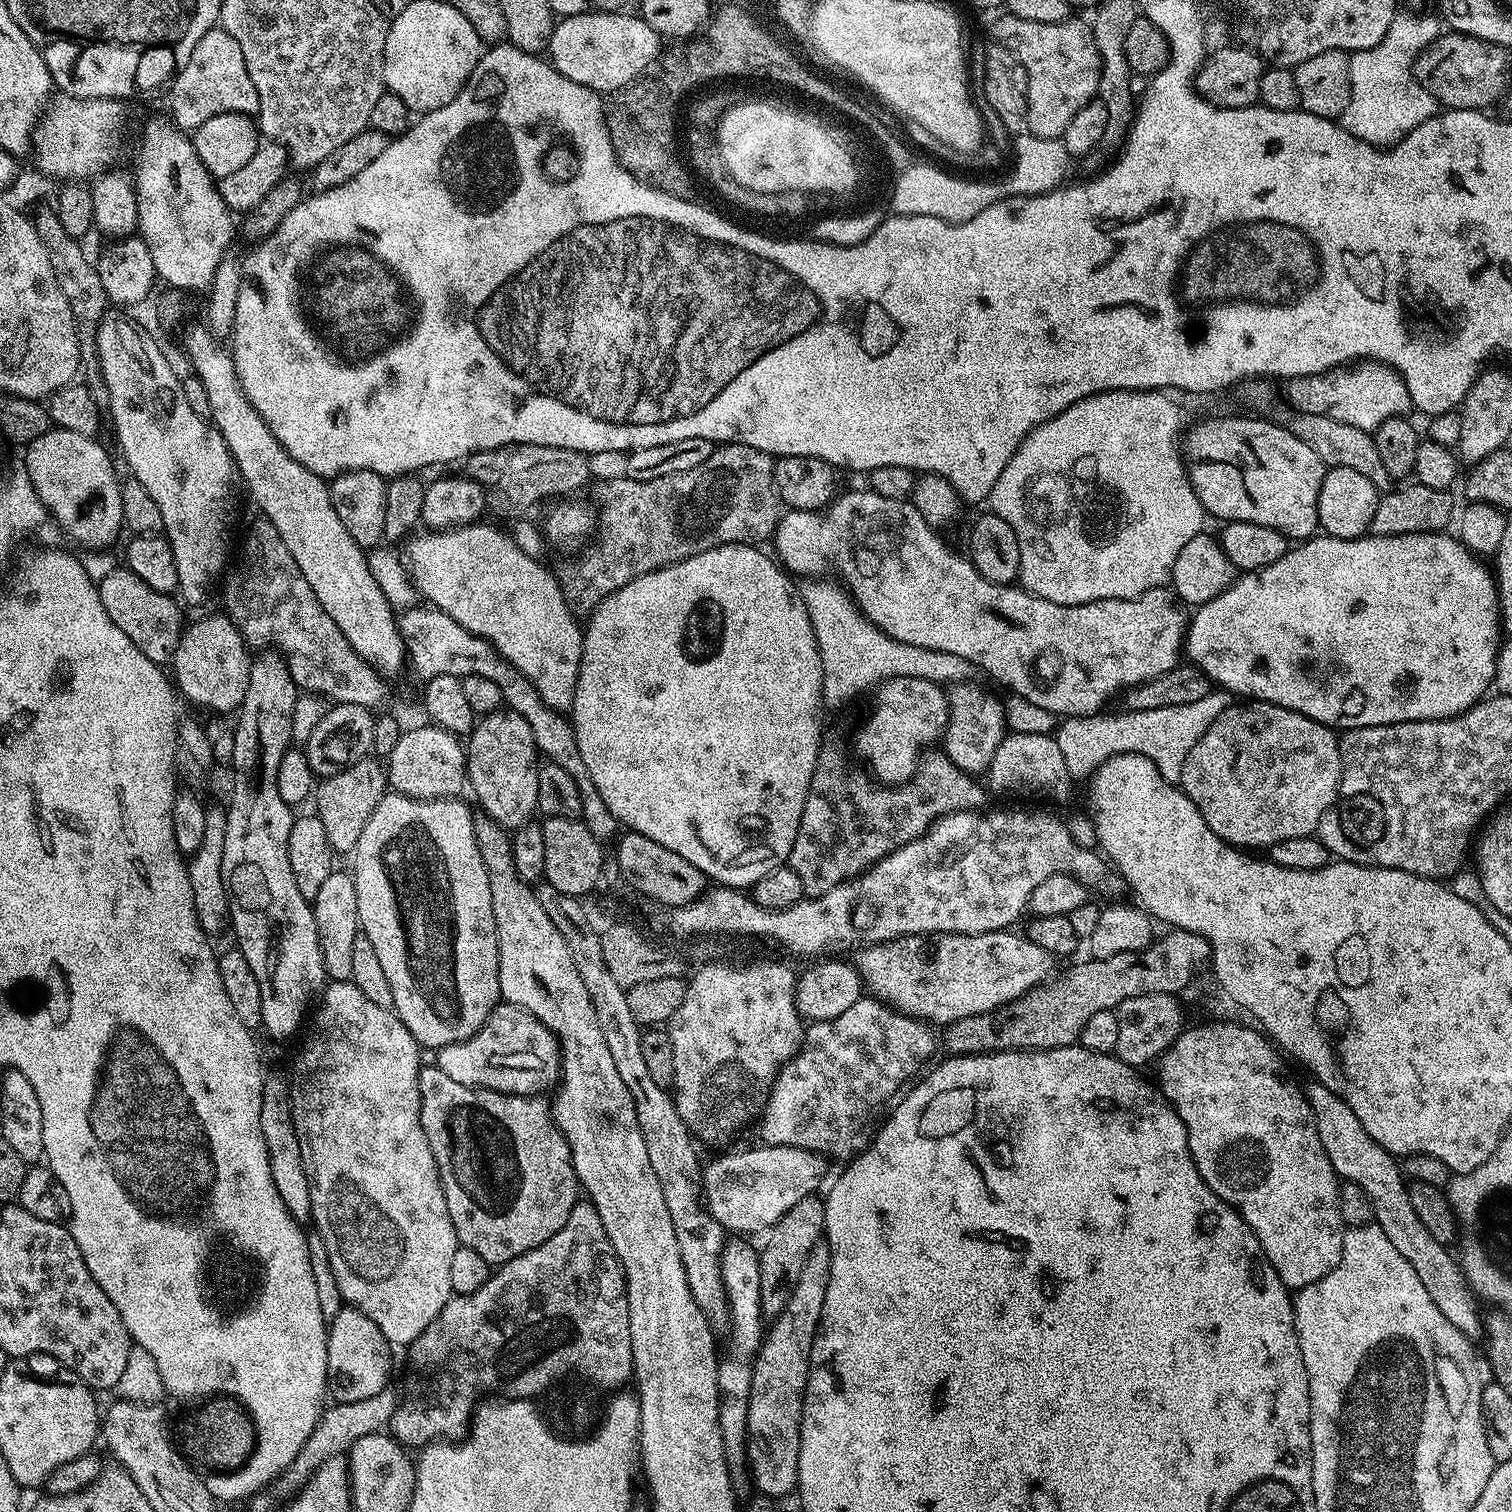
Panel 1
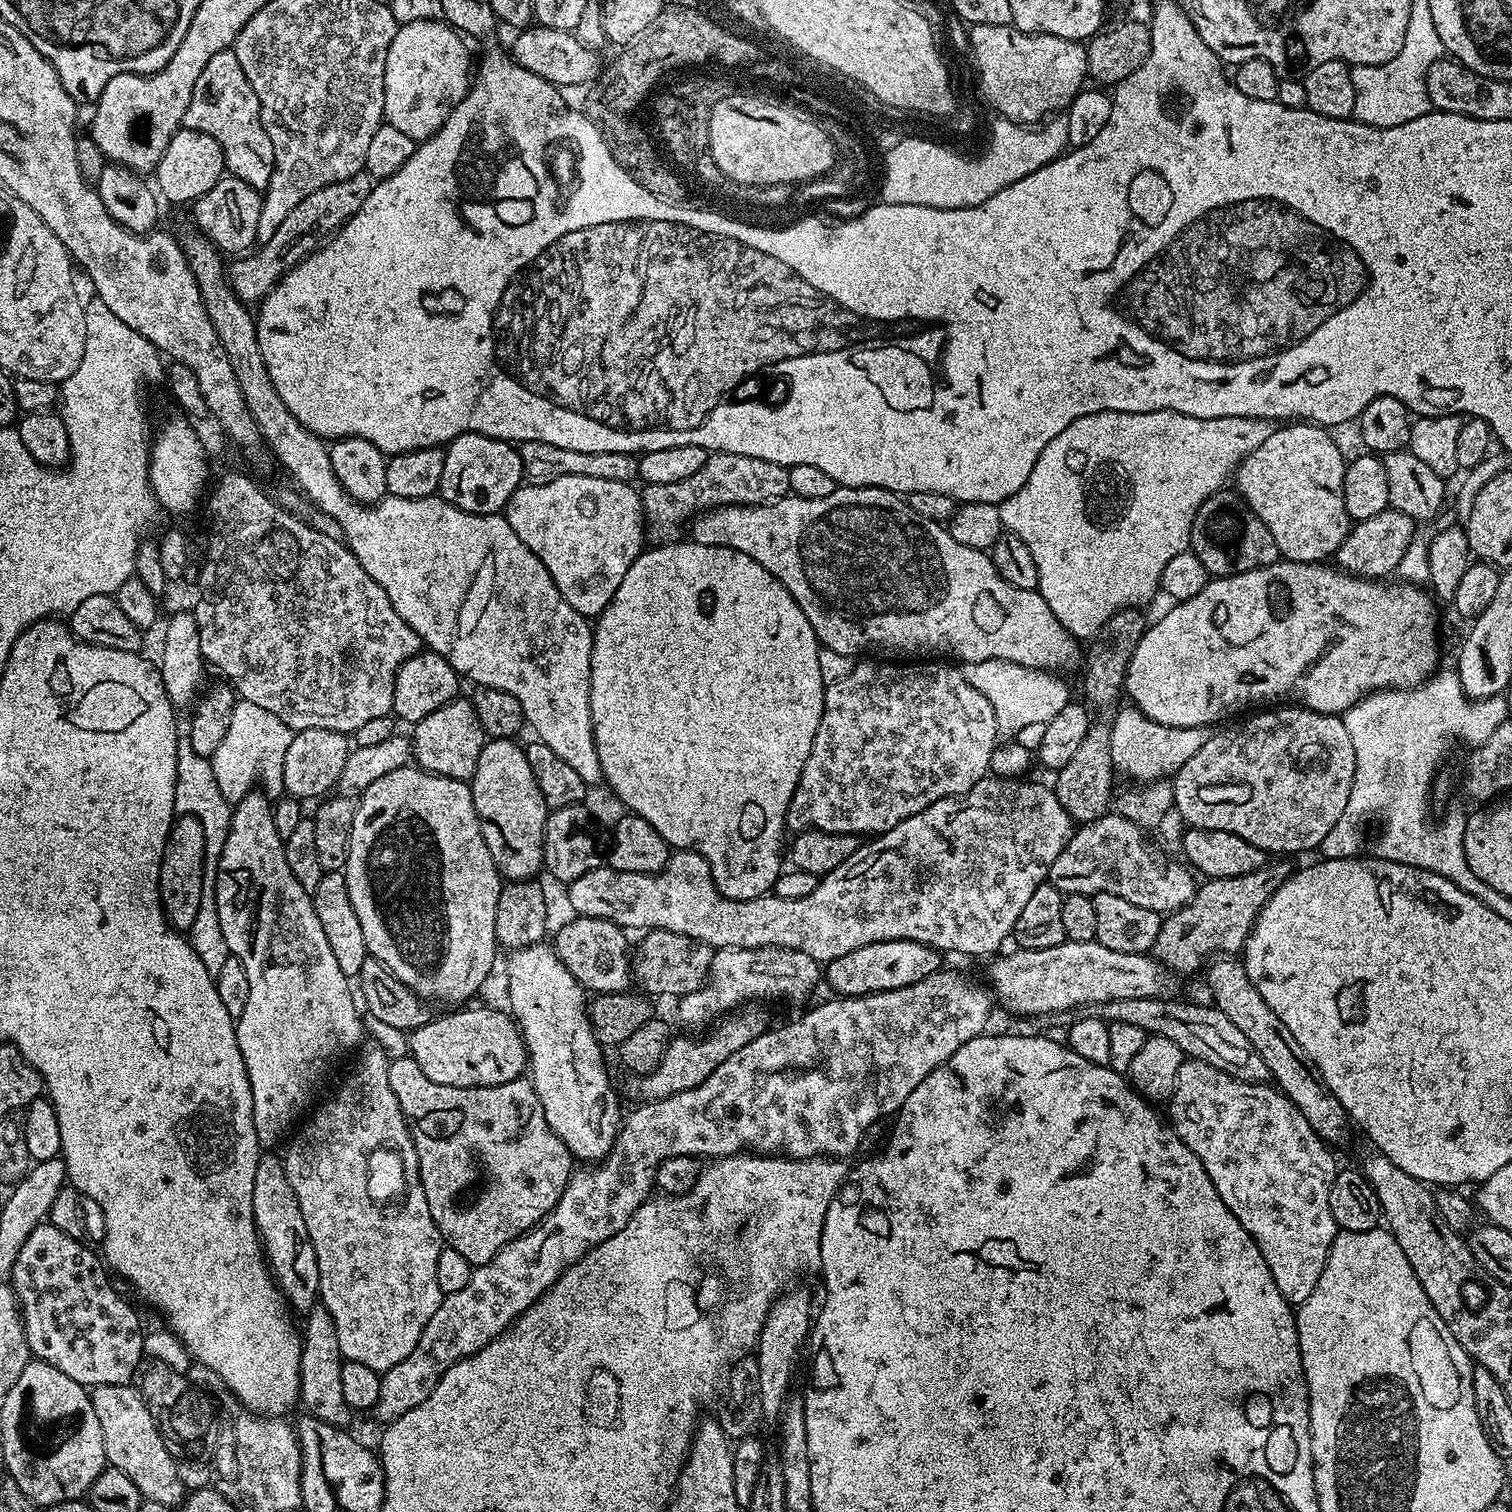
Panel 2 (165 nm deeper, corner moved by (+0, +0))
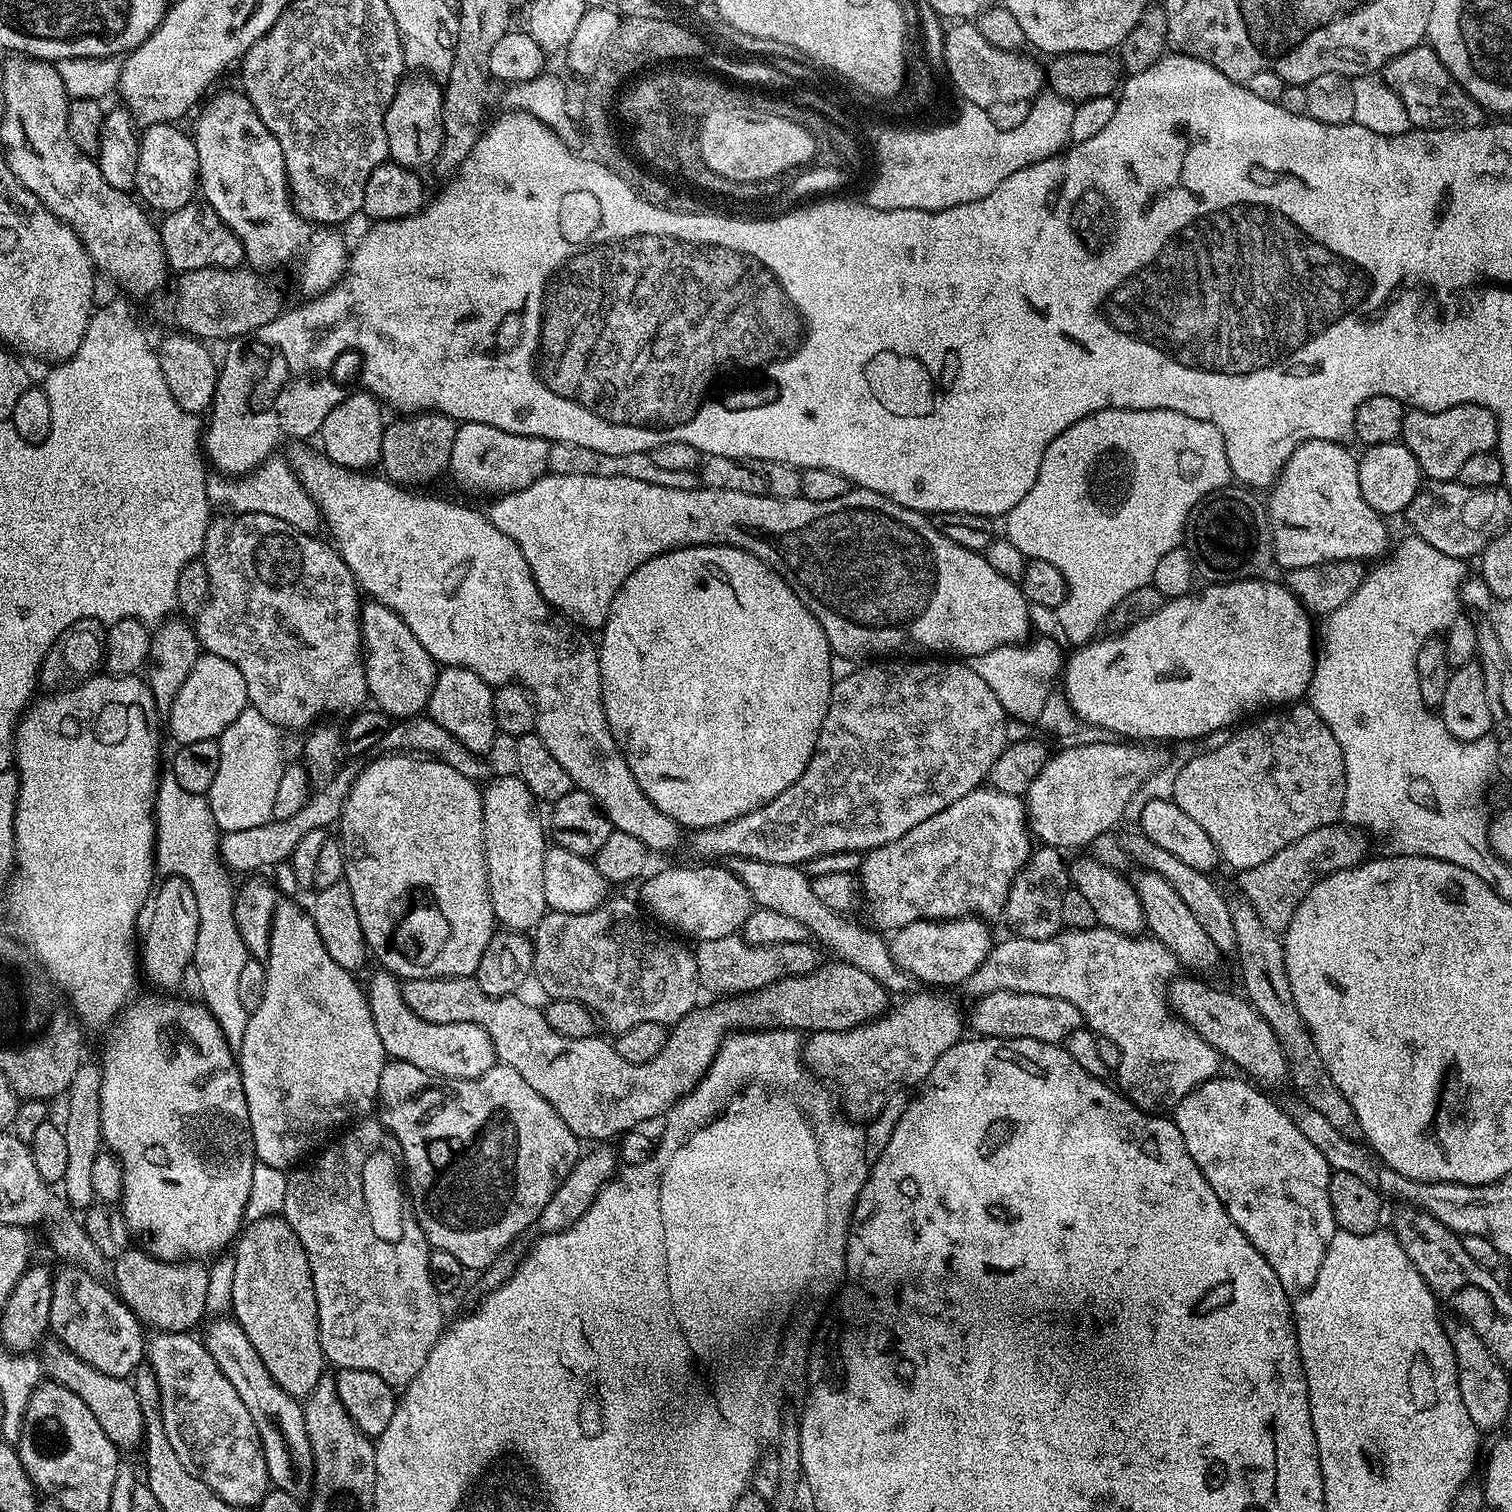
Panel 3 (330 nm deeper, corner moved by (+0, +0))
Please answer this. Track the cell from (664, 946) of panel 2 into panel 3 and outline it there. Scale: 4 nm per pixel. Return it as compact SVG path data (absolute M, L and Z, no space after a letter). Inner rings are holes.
M739 935L702 940L695 945L696 966L700 970L700 983L716 994L747 994L757 992L765 984L785 980L788 976L805 976L822 963L821 949L812 942L778 943L757 946Z

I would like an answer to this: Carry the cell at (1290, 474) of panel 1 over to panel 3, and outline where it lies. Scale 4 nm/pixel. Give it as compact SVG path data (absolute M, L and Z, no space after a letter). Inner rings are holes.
M1335 440L1299 444L1272 485L1272 497L1266 500L1268 525L1272 527L1274 560L1282 569L1318 566L1331 560L1376 562L1389 551L1385 517L1362 498L1357 457L1344 448Z

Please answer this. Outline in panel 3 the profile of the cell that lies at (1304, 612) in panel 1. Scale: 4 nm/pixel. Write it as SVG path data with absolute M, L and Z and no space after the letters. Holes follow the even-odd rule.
M1253 578L1250 580L1229 580L1227 584L1209 583L1208 588L1193 590L1187 596L1179 596L1177 600L1168 600L1150 618L1137 624L1131 624L1119 634L1090 641L1079 645L1076 652L1067 657L1062 669L1062 684L1064 680L1064 696L1072 707L1072 712L1085 725L1102 727L1108 734L1116 738L1127 738L1132 742L1168 742L1164 740L1196 740L1210 735L1212 731L1231 729L1239 725L1243 716L1256 712L1259 708L1271 709L1273 706L1288 706L1299 701L1308 691L1312 681L1312 671L1316 668L1316 653L1318 651L1318 636L1312 632L1313 617L1308 609L1301 604L1291 590L1283 583L1275 584L1269 578Z

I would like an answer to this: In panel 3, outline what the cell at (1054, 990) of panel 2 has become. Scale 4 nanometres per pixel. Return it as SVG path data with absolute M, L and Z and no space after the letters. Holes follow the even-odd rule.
M1183 976L1168 986L1168 1003L1172 1005L1173 1012L1185 1020L1215 1052L1219 1052L1227 1063L1229 1060L1237 1064L1245 1072L1241 1073L1257 1085L1268 1089L1286 1084L1289 1079L1286 1054L1282 1054L1282 1046L1278 1038L1274 1038L1274 1030L1270 1030L1270 1022L1258 1014L1253 1004L1243 995L1235 996L1232 992L1223 992L1220 988L1211 988L1200 980Z

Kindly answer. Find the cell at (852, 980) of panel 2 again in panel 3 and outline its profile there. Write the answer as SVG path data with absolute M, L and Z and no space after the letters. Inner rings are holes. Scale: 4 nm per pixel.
M959 916L957 920L919 920L895 929L888 940L892 960L906 974L914 974L921 985L963 985L986 962L994 943L994 935L983 919Z

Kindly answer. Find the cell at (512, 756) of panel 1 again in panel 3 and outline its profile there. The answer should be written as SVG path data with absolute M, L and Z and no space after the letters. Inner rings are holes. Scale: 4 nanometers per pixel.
M519 775L489 779L483 789L484 853L488 893L497 925L509 932L531 933L543 918L548 903L542 887L542 862L546 847L546 824L540 821L538 801Z

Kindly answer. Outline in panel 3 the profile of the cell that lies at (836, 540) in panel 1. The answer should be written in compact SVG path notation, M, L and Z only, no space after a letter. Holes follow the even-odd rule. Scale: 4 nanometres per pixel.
M545 474L538 482L534 482L530 486L526 486L517 492L505 492L491 501L492 505L486 508L488 521L494 526L498 526L498 530L502 530L502 534L506 534L510 538L514 538L514 542L522 550L522 554L526 558L526 562L530 566L530 574L534 574L534 582L538 586L538 590L542 594L542 598L546 598L546 602L557 612L568 617L573 624L585 629L596 630L603 629L606 618L610 614L610 602L614 602L614 594L618 594L620 587L626 582L626 578L630 578L630 574L634 570L638 570L638 566L642 566L650 558L660 556L663 552L671 552L673 548L694 548L705 544L719 544L725 548L741 548L750 554L754 554L754 558L758 558L766 566L773 568L777 574L790 586L790 590L794 590L794 594L798 594L800 601L806 606L806 610L810 610L810 614L814 614L814 618L818 618L818 626L822 626L822 630L826 634L826 642L832 647L833 653L838 656L845 656L854 661L859 661L860 656L868 656L871 652L888 652L884 654L939 654L944 658L971 658L981 656L990 650L994 650L1003 644L1023 644L1029 639L1028 636L1028 611L1030 605L1027 598L1024 596L1024 591L1020 589L1019 583L1014 580L1002 578L1002 574L998 574L998 570L994 570L994 566L990 566L990 562L986 562L986 558L978 552L966 550L966 546L958 546L958 542L950 542L950 538L946 538L946 534L942 534L932 525L931 519L923 512L915 512L906 506L898 506L898 502L894 502L890 498L886 498L882 494L878 494L874 490L866 490L865 488L849 487L846 494L842 494L842 498L833 498L830 502L810 502L803 498L795 500L779 500L778 498L766 498L758 494L742 494L742 490L718 490L717 488L706 488L697 486L695 488L671 488L670 486L654 486L650 482L638 482L638 478L622 478L615 476L614 478L594 478L593 476L554 476Z

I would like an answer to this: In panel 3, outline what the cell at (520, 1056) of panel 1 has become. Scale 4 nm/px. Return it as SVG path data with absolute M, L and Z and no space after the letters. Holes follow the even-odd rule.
M387 970L379 971L369 978L368 984L366 980L366 995L374 1026L378 1026L378 1038L382 1038L384 1051L391 1059L405 1060L410 1062L410 1066L418 1066L418 1070L435 1072L450 1080L478 1078L497 1064L490 1034L486 1034L482 1026L466 1022L435 1024L418 1018L418 1014L411 1012L402 998L401 981Z

